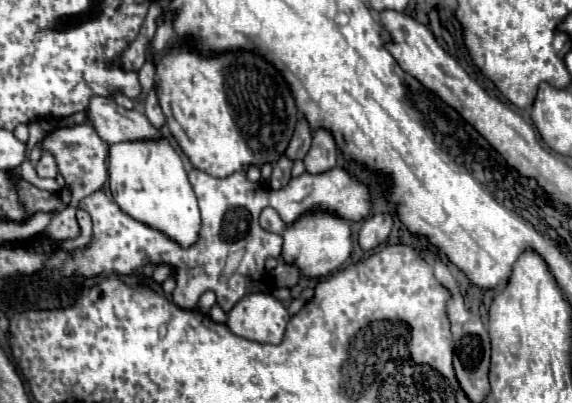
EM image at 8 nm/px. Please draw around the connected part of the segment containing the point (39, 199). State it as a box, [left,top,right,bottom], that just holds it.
[20,181,66,215]

